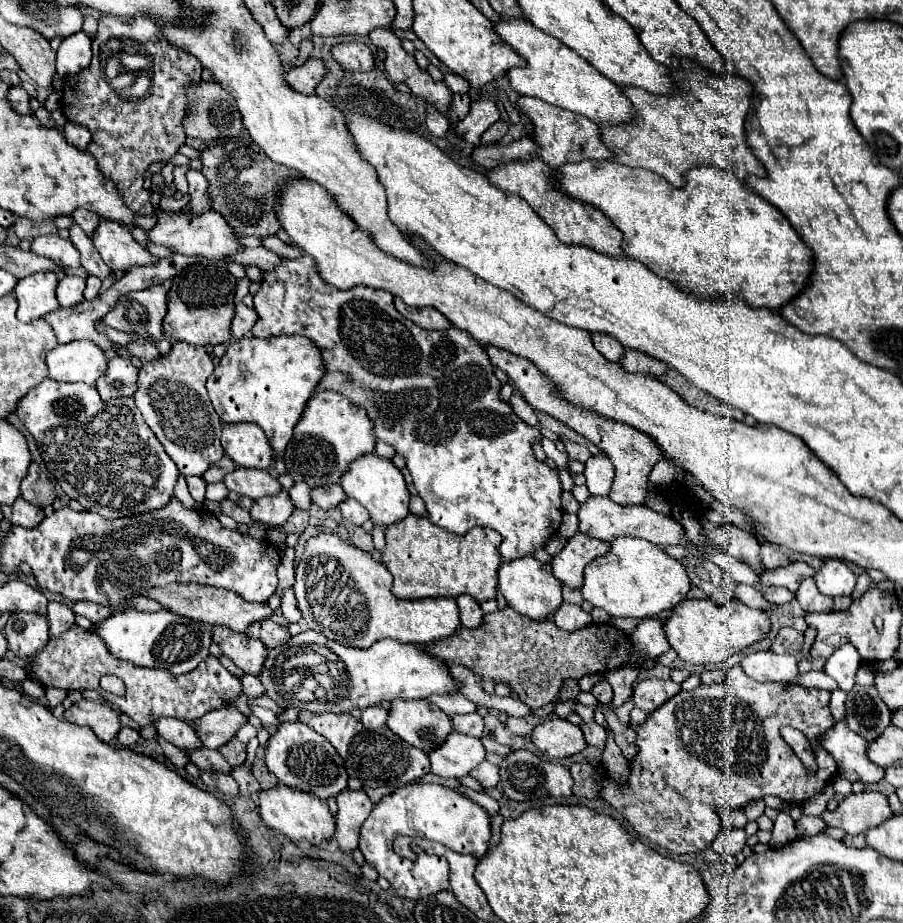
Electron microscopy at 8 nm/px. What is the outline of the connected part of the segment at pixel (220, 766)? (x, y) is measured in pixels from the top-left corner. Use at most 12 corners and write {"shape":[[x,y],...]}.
{"shape":[[186,750],[198,768],[230,772],[232,768],[218,750]]}

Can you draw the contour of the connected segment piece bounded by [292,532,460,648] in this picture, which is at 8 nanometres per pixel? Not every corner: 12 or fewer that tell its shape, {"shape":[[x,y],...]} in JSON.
{"shape":[[334,532],[292,588],[306,626],[344,646],[430,644],[456,600],[390,592],[388,568]]}

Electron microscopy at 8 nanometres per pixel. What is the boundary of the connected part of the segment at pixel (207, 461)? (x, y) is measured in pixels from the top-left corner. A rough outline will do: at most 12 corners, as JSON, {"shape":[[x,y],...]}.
{"shape":[[204,346],[142,360],[134,402],[184,476],[224,456]]}

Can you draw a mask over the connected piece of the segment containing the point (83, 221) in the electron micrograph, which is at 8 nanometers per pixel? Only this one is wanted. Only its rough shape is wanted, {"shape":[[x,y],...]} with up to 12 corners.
{"shape":[[76,208],[72,218],[92,236],[100,216],[86,208]]}

